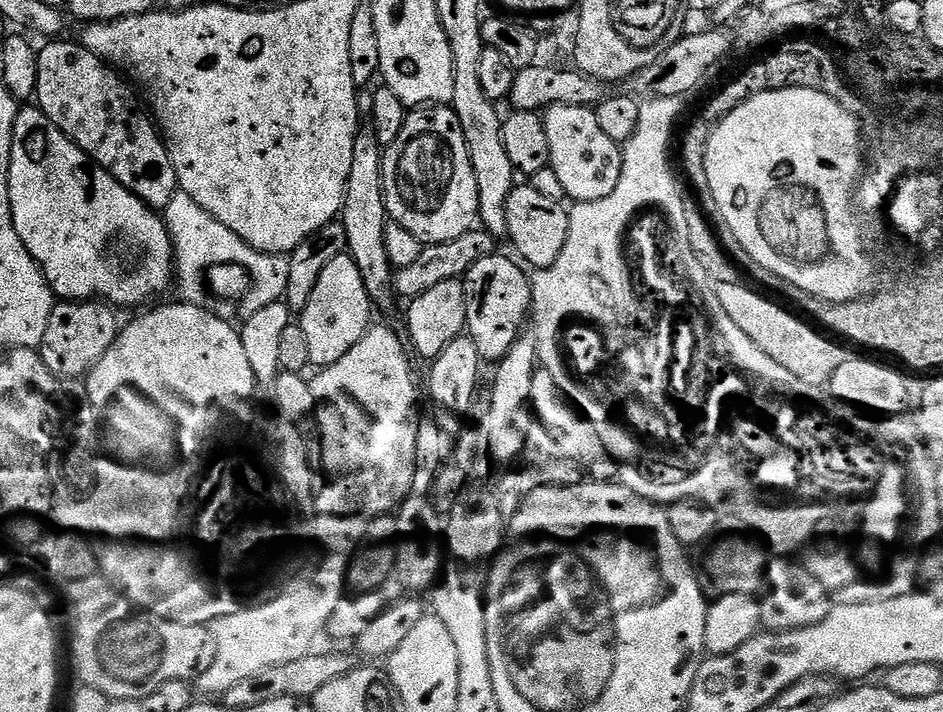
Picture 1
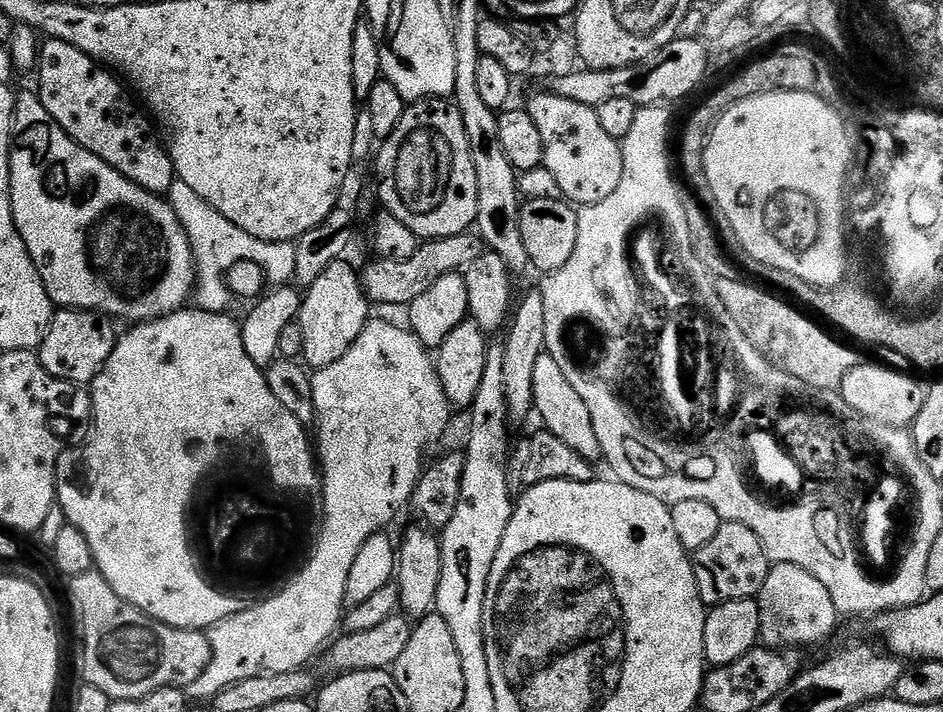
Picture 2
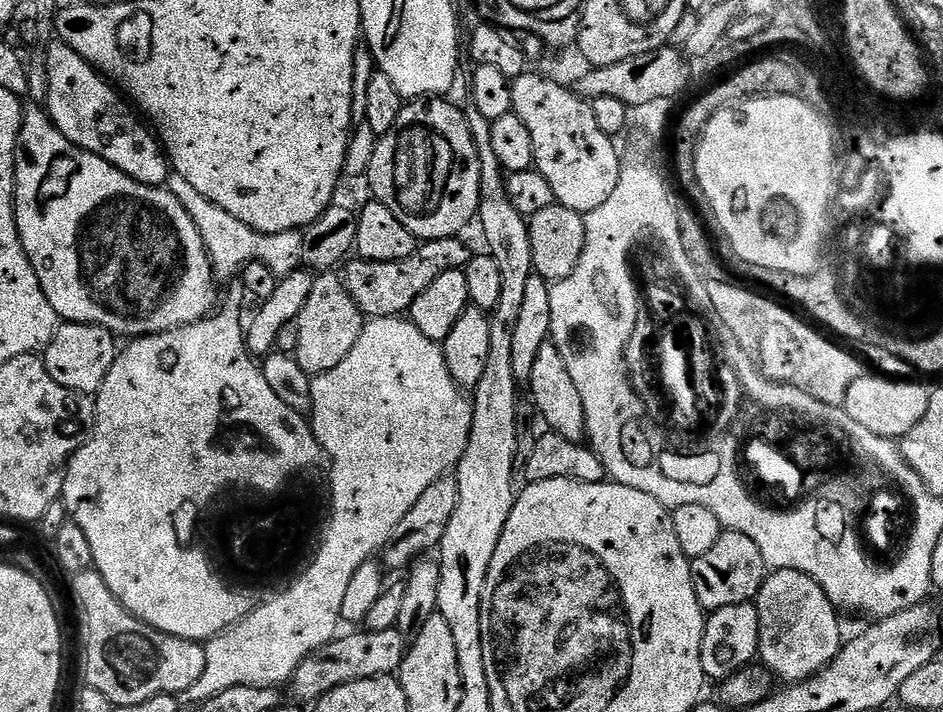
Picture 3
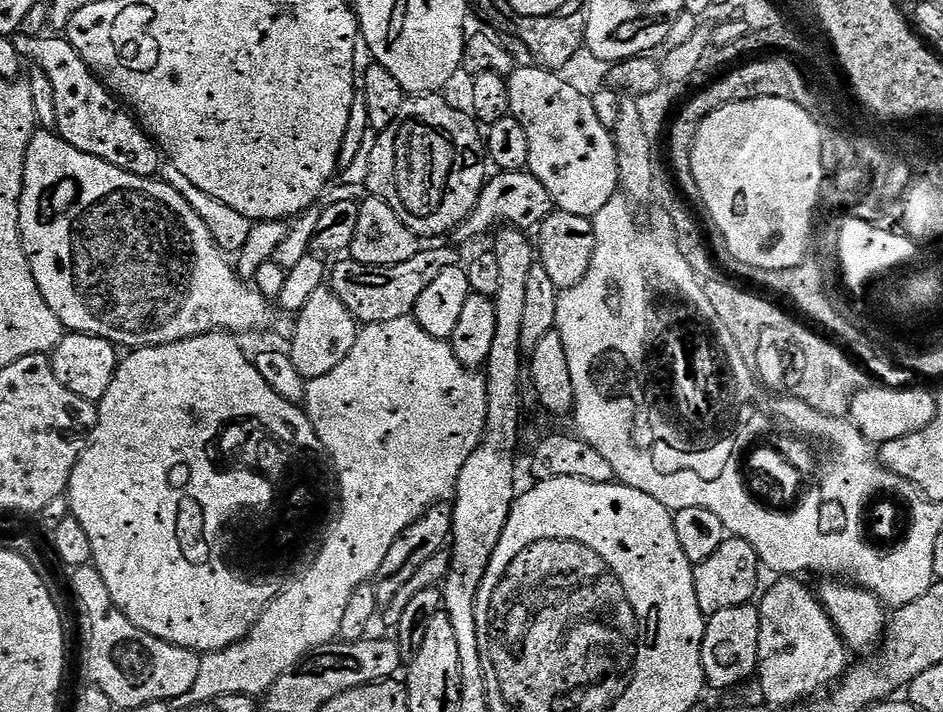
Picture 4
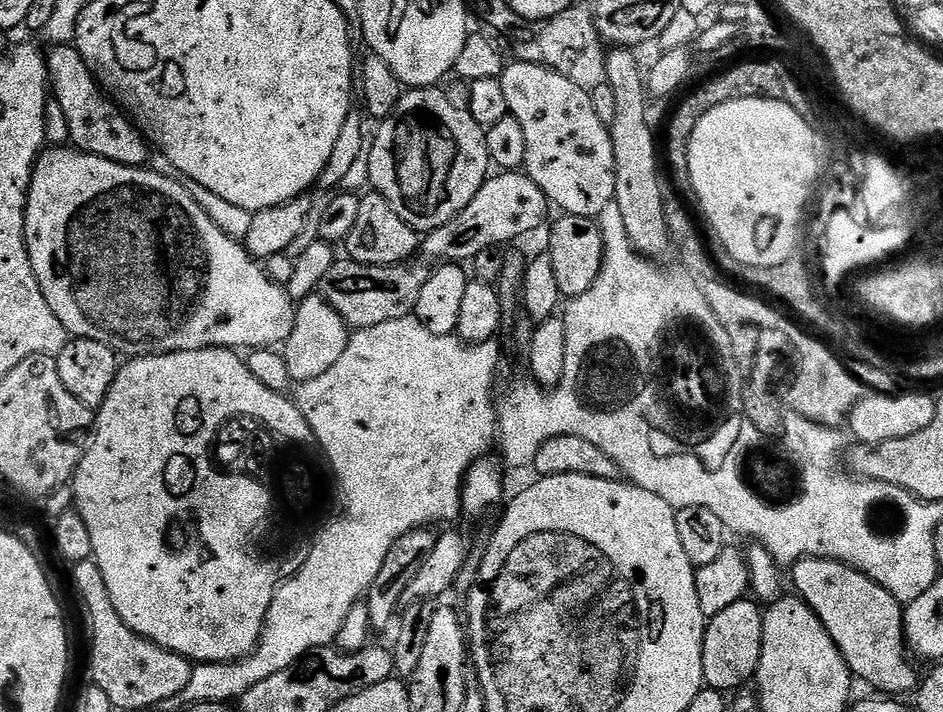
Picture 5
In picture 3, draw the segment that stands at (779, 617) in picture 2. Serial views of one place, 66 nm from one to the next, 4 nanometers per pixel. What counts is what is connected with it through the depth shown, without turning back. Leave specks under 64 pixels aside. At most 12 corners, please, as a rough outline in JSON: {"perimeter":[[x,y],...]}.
{"perimeter":[[769,571],[754,603],[758,660],[809,680],[840,653],[814,578]]}

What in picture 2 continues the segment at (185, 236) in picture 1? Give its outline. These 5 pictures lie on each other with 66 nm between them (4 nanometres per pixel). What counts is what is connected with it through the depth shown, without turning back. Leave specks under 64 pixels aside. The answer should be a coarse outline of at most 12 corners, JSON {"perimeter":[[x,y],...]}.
{"perimeter":[[186,182],[168,205],[196,259],[195,307],[227,309],[234,262],[269,285],[295,281],[292,242],[262,242],[222,218]]}

